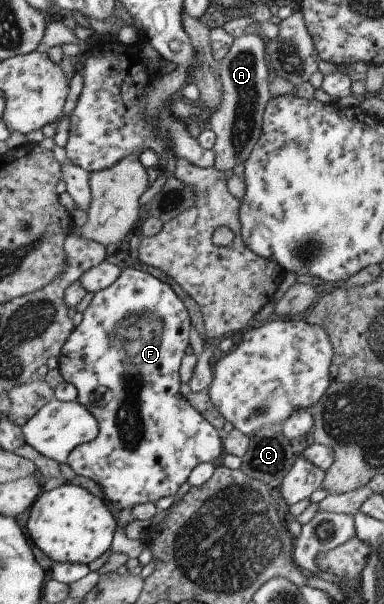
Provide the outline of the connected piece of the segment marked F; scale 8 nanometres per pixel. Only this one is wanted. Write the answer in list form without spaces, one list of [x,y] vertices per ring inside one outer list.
[[[122,268],[121,274],[115,282],[110,284],[109,288],[94,293],[94,297],[90,300],[90,304],[82,312],[82,320],[80,324],[73,328],[70,335],[66,338],[59,356],[57,357],[57,368],[62,375],[64,381],[71,384],[76,389],[75,400],[81,403],[90,412],[90,415],[97,423],[97,436],[88,443],[80,444],[72,450],[66,458],[65,464],[72,469],[75,475],[83,476],[92,480],[96,486],[99,486],[107,500],[118,513],[122,510],[132,510],[134,506],[145,503],[155,505],[158,500],[163,497],[173,497],[178,488],[187,482],[188,476],[191,474],[192,468],[201,463],[217,463],[222,456],[222,433],[218,432],[205,420],[184,397],[180,395],[180,380],[178,370],[180,362],[185,354],[184,350],[189,345],[189,317],[180,298],[172,292],[168,284],[160,282],[156,276],[151,276],[148,272],[144,273],[134,268]]]

